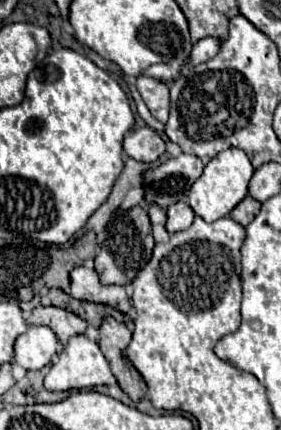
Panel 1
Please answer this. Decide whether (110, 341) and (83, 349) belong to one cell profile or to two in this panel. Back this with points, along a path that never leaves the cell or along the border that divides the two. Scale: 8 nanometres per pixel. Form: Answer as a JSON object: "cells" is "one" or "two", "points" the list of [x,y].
{"cells":"two","points":[[97,339],[99,347],[101,348],[101,351],[103,352],[105,359],[107,359],[107,361],[109,362],[113,375],[116,377],[116,384]]}

